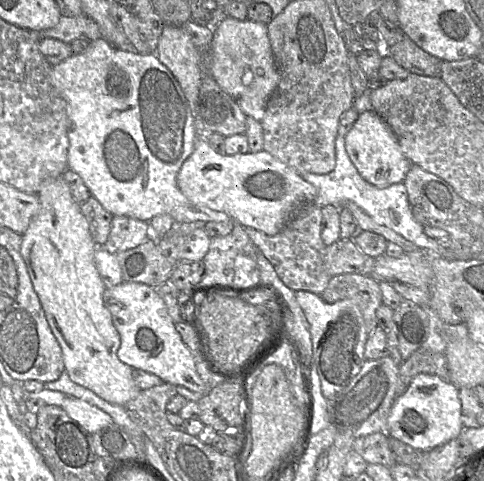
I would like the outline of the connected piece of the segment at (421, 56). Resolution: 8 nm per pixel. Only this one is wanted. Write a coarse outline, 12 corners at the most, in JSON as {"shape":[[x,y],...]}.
{"shape":[[407,36],[384,50],[411,74],[440,76],[443,61]]}

